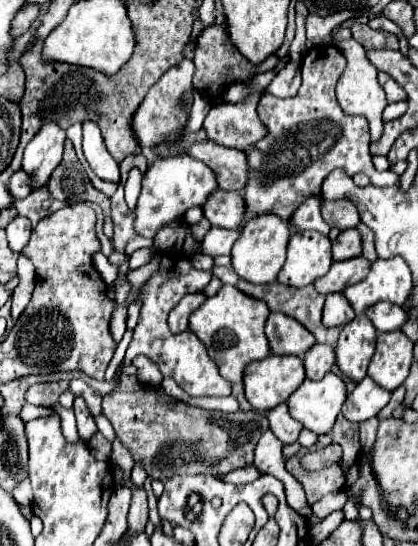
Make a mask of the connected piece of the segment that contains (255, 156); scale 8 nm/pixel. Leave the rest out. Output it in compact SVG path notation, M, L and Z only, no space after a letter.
M333 45L313 47L313 49L309 49L309 51L305 53L305 57L303 57L303 63L301 63L301 77L303 77L303 83L301 83L299 93L297 93L295 97L291 97L291 99L277 99L277 97L273 97L273 95L269 95L269 93L265 93L265 95L261 97L261 101L259 101L259 105L257 105L257 115L259 115L261 123L265 125L267 135L265 135L263 139L259 139L255 145L251 145L251 147L245 149L245 155L247 155L247 183L245 183L245 195L243 195L243 199L247 201L247 209L245 209L245 219L243 219L241 227L245 225L245 221L249 221L249 219L253 219L253 217L257 217L257 215L267 215L267 213L273 213L273 215L281 217L283 221L287 221L287 219L295 213L295 209L297 209L307 197L311 197L311 195L315 195L315 197L319 197L319 199L323 201L323 197L321 197L321 183L323 183L323 179L325 179L333 169L343 169L343 171L347 171L349 175L365 173L365 175L371 179L371 183L373 183L373 185L379 185L379 187L383 187L383 185L393 185L393 183L397 181L397 175L395 175L395 173L389 173L389 171L387 171L387 173L379 173L379 171L373 167L373 163L371 163L371 153L369 153L369 123L367 123L367 119L365 119L365 117L353 117L353 115L343 113L343 109L341 109L339 103L337 103L337 97L335 97L335 83L337 83L337 79L341 77L345 65L347 65L347 61L345 61L343 53L341 53L337 47L333 47Z

